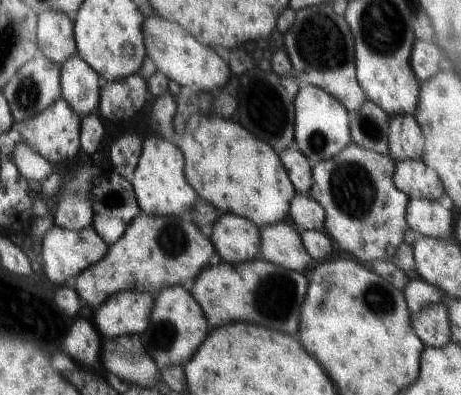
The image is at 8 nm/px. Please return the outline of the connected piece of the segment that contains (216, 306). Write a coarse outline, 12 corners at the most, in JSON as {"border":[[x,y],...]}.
{"border":[[258,256],[207,265],[190,290],[209,328],[299,332],[302,273]]}

